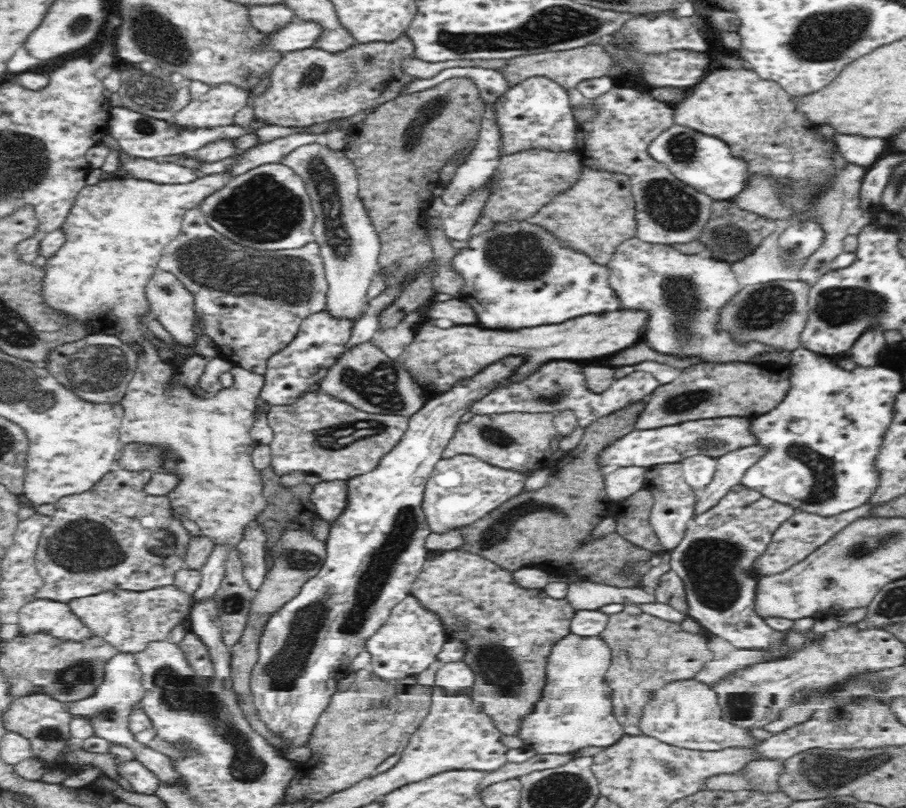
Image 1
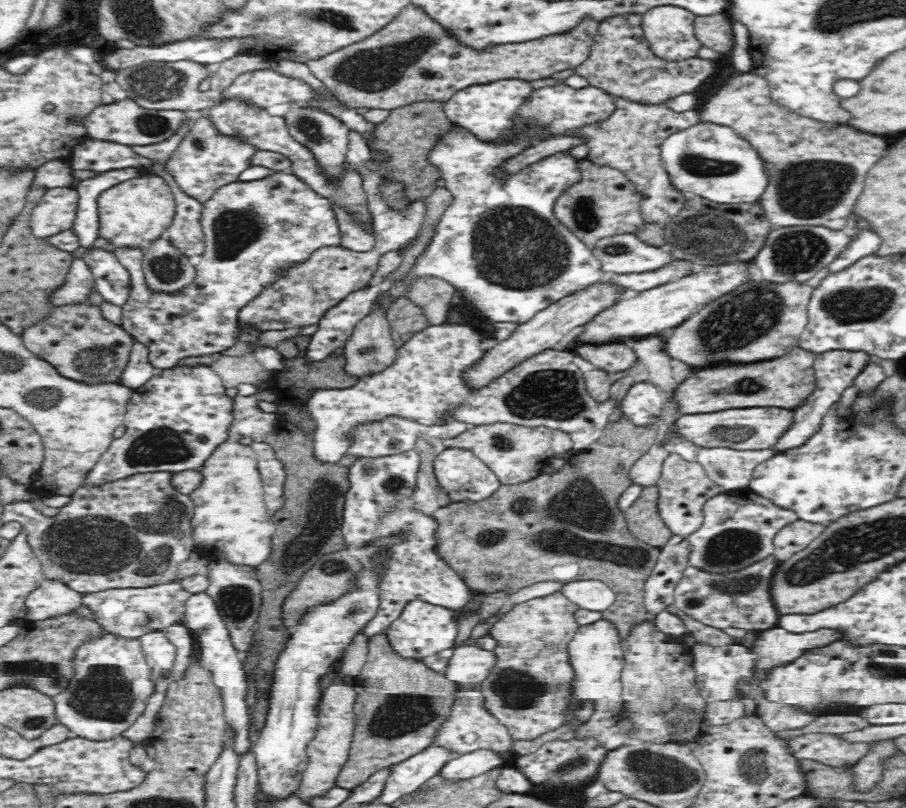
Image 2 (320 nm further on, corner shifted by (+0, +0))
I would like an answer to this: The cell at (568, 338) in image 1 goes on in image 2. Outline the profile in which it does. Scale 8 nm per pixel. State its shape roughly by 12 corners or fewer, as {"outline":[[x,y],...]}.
{"outline":[[751,262],[702,272],[620,300],[584,326],[608,344],[674,328],[751,281]]}

